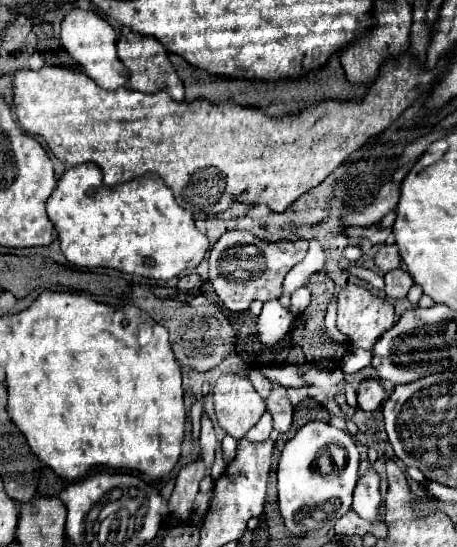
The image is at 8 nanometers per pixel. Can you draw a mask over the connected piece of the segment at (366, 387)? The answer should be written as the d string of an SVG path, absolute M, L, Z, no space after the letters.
M365 379L359 385L357 391L357 401L359 401L359 409L363 411L375 411L381 407L381 403L385 401L387 393L383 389L383 385L377 379Z

